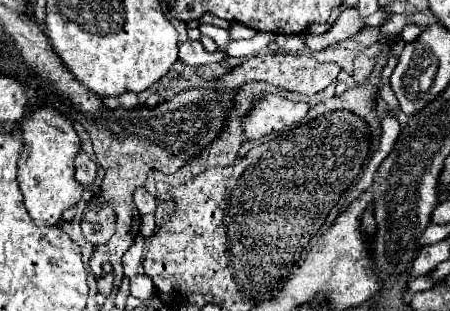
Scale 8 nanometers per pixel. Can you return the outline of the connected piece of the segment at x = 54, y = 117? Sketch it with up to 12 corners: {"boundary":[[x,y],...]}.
{"boundary":[[51,105],[23,123],[17,179],[37,227],[83,197],[81,141]]}

